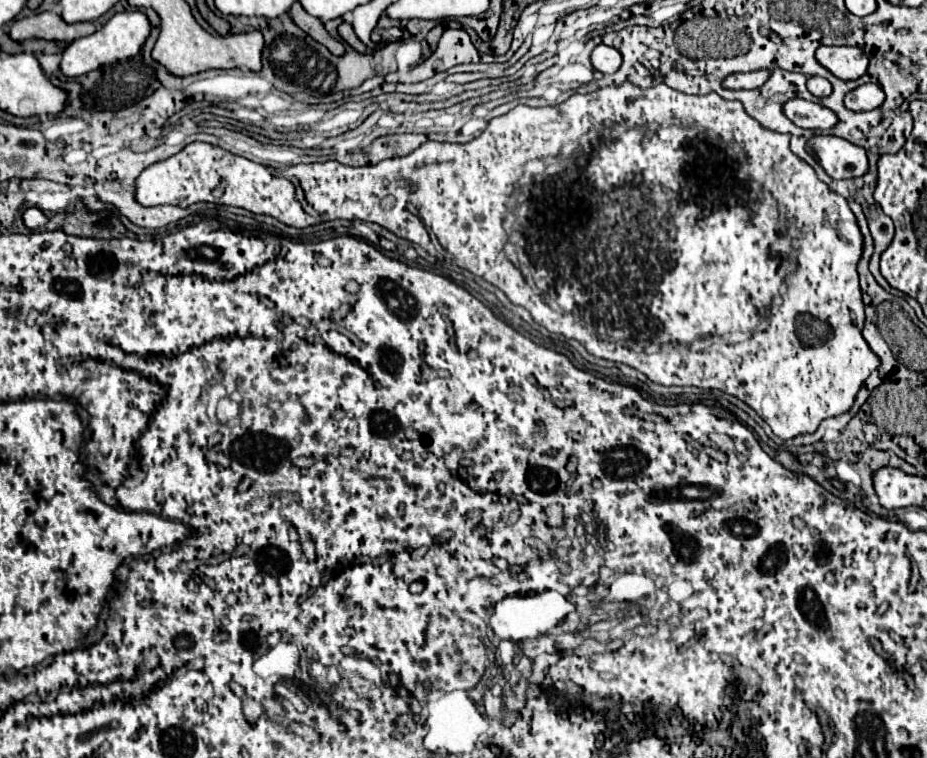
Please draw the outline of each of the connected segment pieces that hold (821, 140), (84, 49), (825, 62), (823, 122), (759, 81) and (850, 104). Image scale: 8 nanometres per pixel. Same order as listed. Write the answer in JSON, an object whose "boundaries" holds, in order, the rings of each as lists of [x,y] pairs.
{"boundaries":[[[[815,136],[807,142],[807,150],[831,178],[855,178],[867,172],[865,150],[843,138]]],[[[131,10],[131,12],[121,12],[121,14],[115,14],[101,30],[97,30],[95,34],[91,36],[85,36],[85,38],[79,38],[75,42],[71,42],[65,52],[63,52],[63,60],[61,60],[61,72],[69,78],[77,78],[77,76],[83,76],[91,70],[97,70],[99,66],[105,66],[105,64],[115,64],[115,62],[121,62],[121,60],[127,60],[127,58],[133,58],[139,54],[141,46],[145,44],[147,36],[151,34],[151,22],[149,18],[139,12],[139,10]]],[[[819,46],[817,62],[839,80],[857,80],[867,72],[867,56],[857,46]]],[[[793,98],[787,100],[783,104],[783,112],[787,114],[787,118],[791,122],[795,122],[795,126],[799,128],[811,128],[811,130],[829,130],[837,124],[837,116],[823,108],[821,104],[815,102],[807,102],[801,98]]],[[[757,70],[757,72],[747,72],[747,74],[731,74],[723,80],[723,88],[727,90],[753,90],[765,84],[769,78],[767,70]]],[[[863,84],[845,96],[845,106],[851,112],[869,112],[883,104],[885,94],[877,84]]]]}

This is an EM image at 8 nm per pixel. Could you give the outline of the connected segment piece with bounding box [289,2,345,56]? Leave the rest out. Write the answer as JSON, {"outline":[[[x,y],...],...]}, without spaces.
{"outline":[[[295,2],[295,4],[291,6],[289,16],[293,18],[293,22],[295,22],[301,30],[305,30],[307,34],[311,34],[311,38],[315,38],[319,44],[327,46],[327,50],[331,50],[331,54],[341,56],[341,54],[345,52],[345,48],[341,46],[341,42],[337,42],[335,38],[331,38],[331,34],[325,30],[323,22],[321,22],[319,18],[315,18],[315,16],[307,14],[299,2]]]}

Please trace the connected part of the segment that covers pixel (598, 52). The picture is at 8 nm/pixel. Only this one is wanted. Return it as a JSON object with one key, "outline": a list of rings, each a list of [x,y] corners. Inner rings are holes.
{"outline":[[[599,44],[593,52],[591,52],[591,64],[595,70],[603,72],[603,74],[613,74],[619,70],[621,66],[621,54],[605,44]]]}

